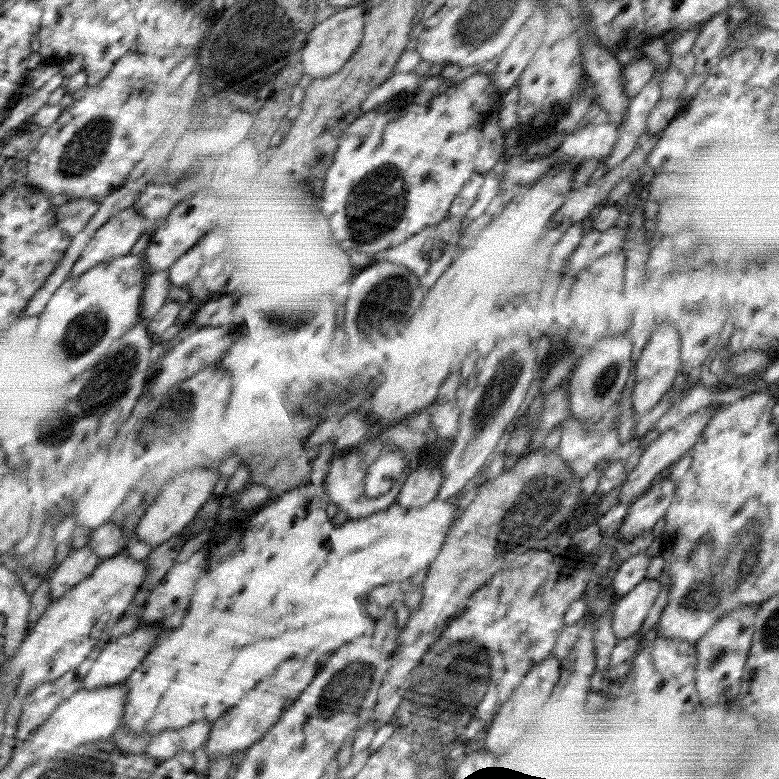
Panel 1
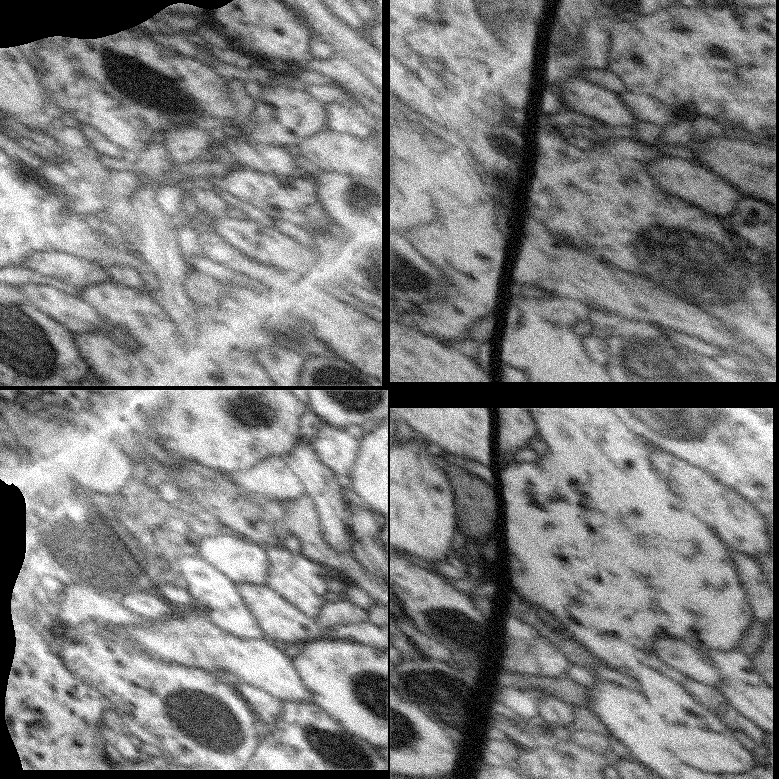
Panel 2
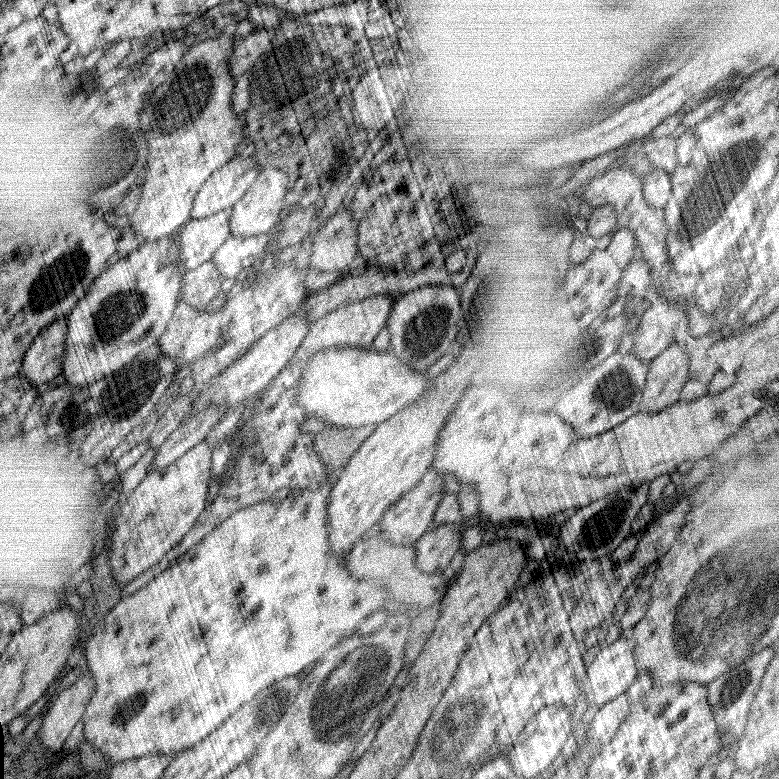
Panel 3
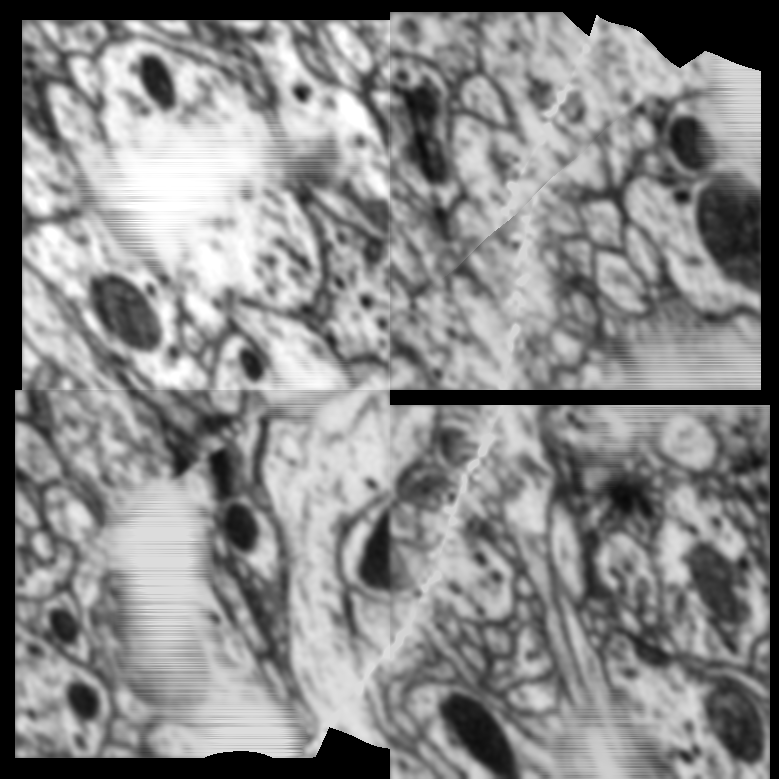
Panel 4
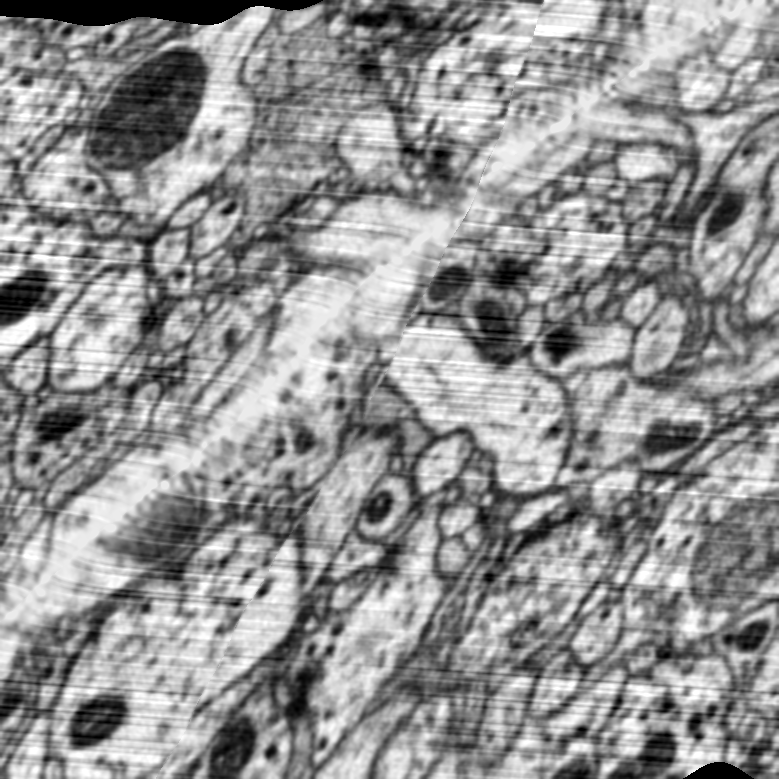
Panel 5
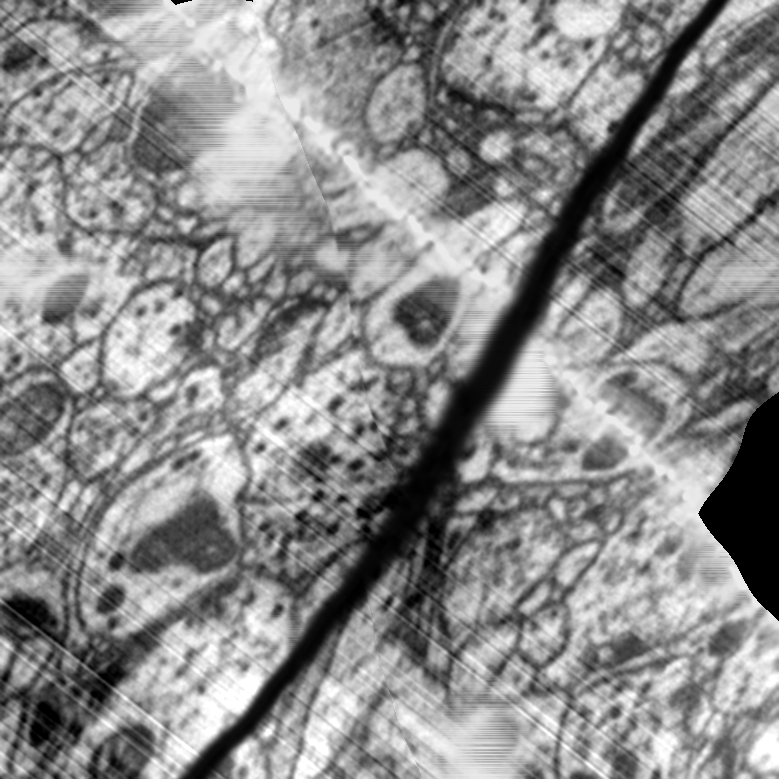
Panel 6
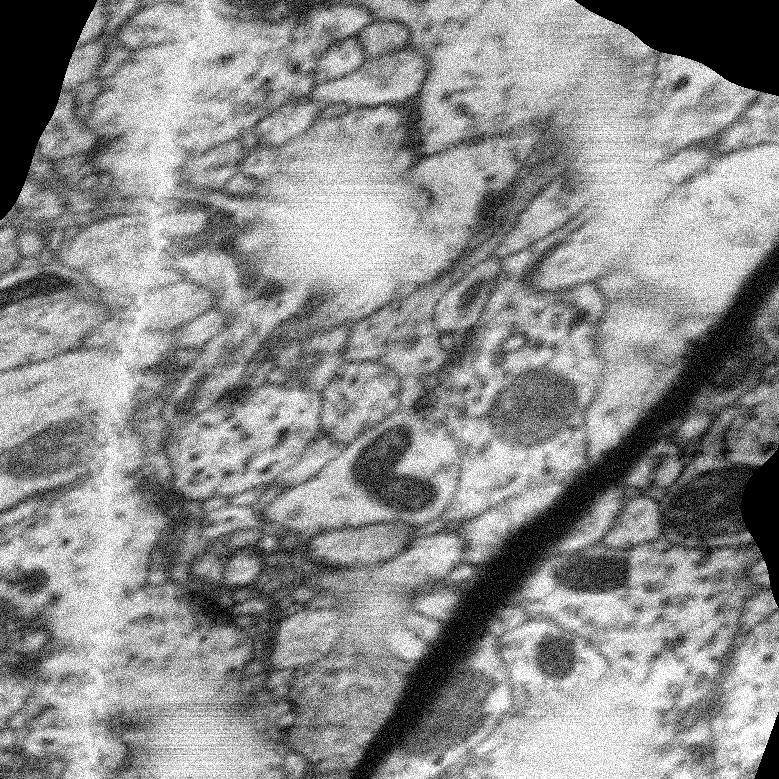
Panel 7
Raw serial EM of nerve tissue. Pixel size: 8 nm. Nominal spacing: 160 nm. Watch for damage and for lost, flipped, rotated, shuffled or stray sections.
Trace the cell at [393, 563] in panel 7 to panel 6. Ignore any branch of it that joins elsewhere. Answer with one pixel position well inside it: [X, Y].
[340, 324]

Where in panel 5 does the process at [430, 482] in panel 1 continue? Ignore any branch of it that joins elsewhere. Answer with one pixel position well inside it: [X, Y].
[457, 516]

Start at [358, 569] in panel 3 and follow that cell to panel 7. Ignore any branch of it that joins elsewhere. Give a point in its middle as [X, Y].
[457, 309]

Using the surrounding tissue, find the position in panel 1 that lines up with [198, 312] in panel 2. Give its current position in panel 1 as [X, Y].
[496, 195]

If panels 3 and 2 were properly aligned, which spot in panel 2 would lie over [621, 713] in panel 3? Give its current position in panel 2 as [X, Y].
[652, 103]

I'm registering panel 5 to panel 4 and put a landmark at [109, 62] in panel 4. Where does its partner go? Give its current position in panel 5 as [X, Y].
[99, 764]

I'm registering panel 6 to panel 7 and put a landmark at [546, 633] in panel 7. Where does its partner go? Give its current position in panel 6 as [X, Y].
[125, 226]

